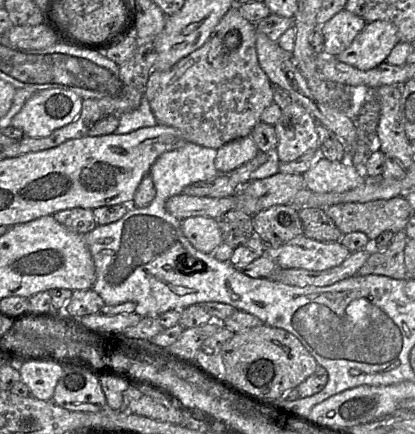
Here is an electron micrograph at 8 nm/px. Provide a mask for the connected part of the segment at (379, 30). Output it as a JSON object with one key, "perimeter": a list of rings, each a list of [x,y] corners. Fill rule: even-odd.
{"perimeter":[[[370,22],[336,58],[354,68],[367,71],[386,62],[399,42],[398,29],[393,23]]]}

